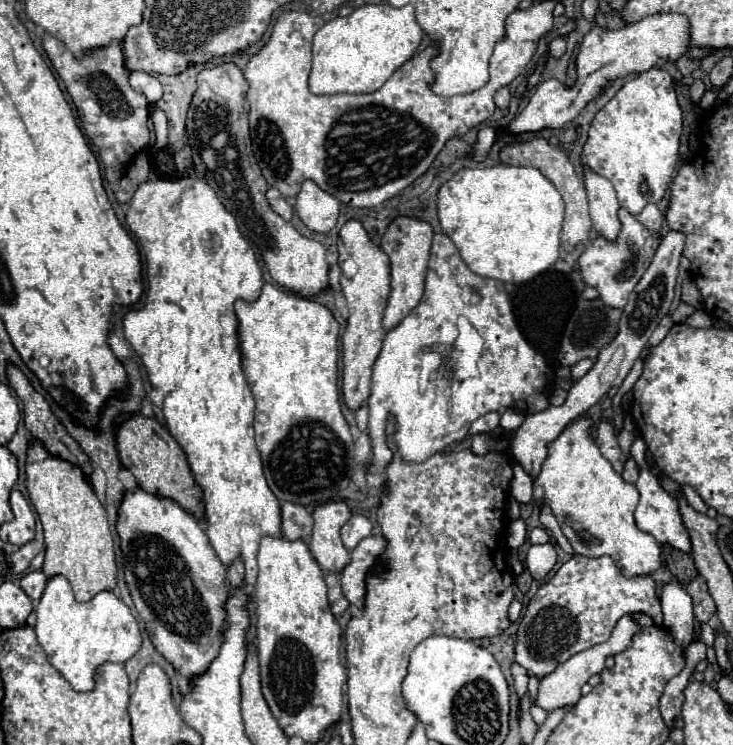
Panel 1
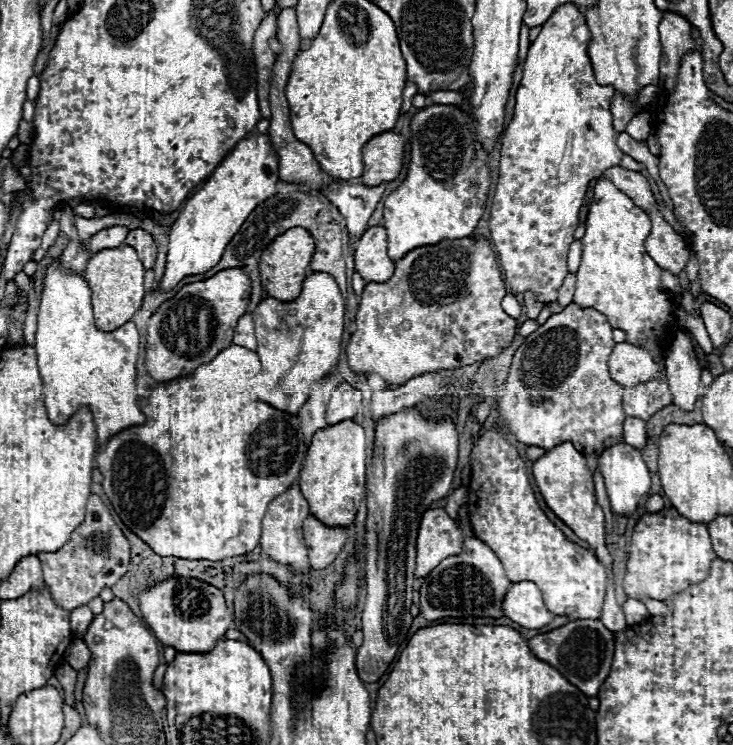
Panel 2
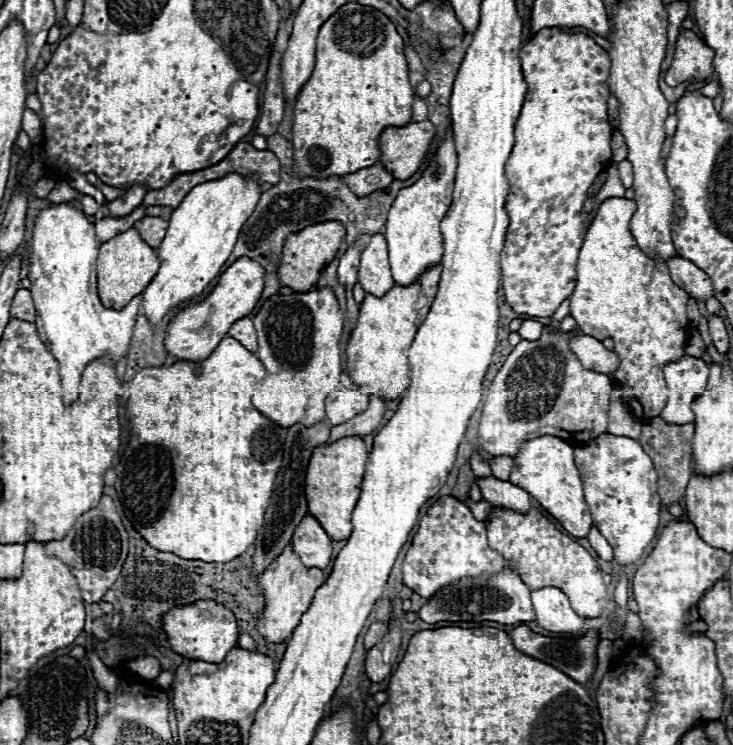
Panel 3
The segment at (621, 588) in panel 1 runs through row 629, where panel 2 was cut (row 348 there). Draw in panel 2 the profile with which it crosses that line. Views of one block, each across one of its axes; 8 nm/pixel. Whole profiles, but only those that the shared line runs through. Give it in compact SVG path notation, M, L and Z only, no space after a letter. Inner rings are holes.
M570 304L524 340L514 354L504 394L500 396L504 426L518 442L544 450L552 450L562 442L572 442L576 450L584 452L584 456L592 456L604 450L606 440L622 436L622 422L626 418L622 410L622 386L618 386L608 372L608 358L616 346L612 330L614 328L608 324L606 316L598 310L582 310L576 304Z

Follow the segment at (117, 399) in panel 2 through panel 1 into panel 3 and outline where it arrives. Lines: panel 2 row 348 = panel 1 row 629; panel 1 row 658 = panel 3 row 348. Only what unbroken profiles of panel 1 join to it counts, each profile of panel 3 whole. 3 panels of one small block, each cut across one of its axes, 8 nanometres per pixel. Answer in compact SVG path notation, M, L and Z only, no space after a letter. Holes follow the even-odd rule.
M70 202L52 204L36 214L28 244L30 292L36 304L38 334L60 364L64 404L72 404L78 398L82 370L90 360L104 354L112 360L126 356L142 302L142 296L138 296L122 310L102 306L96 290L98 248L100 244L92 218Z

